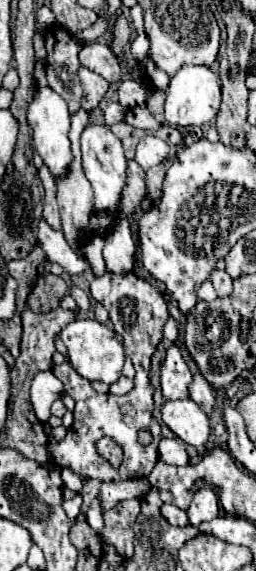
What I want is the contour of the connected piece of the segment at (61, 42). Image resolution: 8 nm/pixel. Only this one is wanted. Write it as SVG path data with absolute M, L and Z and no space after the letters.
M61 26L49 28L45 36L47 46L47 82L59 92L67 104L71 114L81 108L81 82L77 76L79 68L79 50L81 46L73 40L73 36Z

